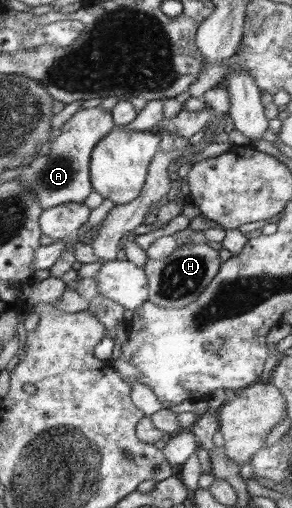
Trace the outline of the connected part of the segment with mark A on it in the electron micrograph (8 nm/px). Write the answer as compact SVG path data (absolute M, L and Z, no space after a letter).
M102 107L78 110L63 124L61 134L50 141L50 152L46 156L38 156L34 161L27 162L16 179L34 192L44 210L68 202L84 202L94 191L89 174L92 150L115 126L111 111Z

